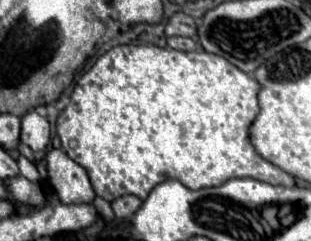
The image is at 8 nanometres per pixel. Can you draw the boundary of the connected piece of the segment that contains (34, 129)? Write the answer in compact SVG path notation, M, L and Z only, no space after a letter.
M30 110L22 118L22 134L20 140L28 144L34 152L40 152L50 142L50 122L46 116L40 116L38 112Z

